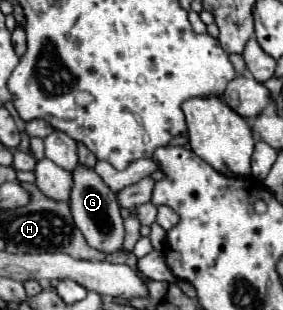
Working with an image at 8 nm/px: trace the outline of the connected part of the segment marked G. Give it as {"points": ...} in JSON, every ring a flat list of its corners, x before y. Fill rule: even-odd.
{"points":[[77,165,71,171,71,177,73,177,73,187,71,187,69,205,71,205,73,221,79,227,79,231,85,235,89,245,93,245,95,249,99,249,103,253,113,253,113,251,121,249,125,229,123,229,123,217,119,213,117,195,103,183,103,179,91,167]]}

